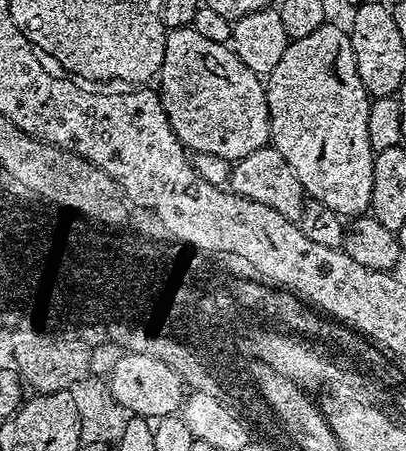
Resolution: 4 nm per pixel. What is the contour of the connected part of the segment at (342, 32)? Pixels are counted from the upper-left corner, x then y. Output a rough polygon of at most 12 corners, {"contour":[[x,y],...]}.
{"contour":[[344,28],[267,75],[272,148],[342,218],[371,203],[370,96]]}

